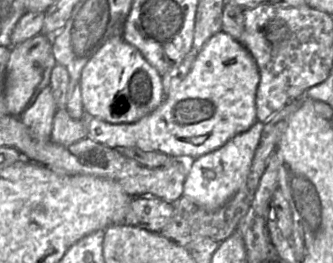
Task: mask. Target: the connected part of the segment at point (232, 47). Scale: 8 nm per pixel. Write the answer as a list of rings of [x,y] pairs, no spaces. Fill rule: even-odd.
[[[220,31],[205,43],[188,75],[154,112],[131,124],[111,124],[97,117],[87,118],[87,137],[114,149],[137,147],[145,151],[159,151],[173,158],[190,156],[196,159],[221,148],[258,121],[256,93],[259,81],[259,69],[250,52],[237,39]]]

